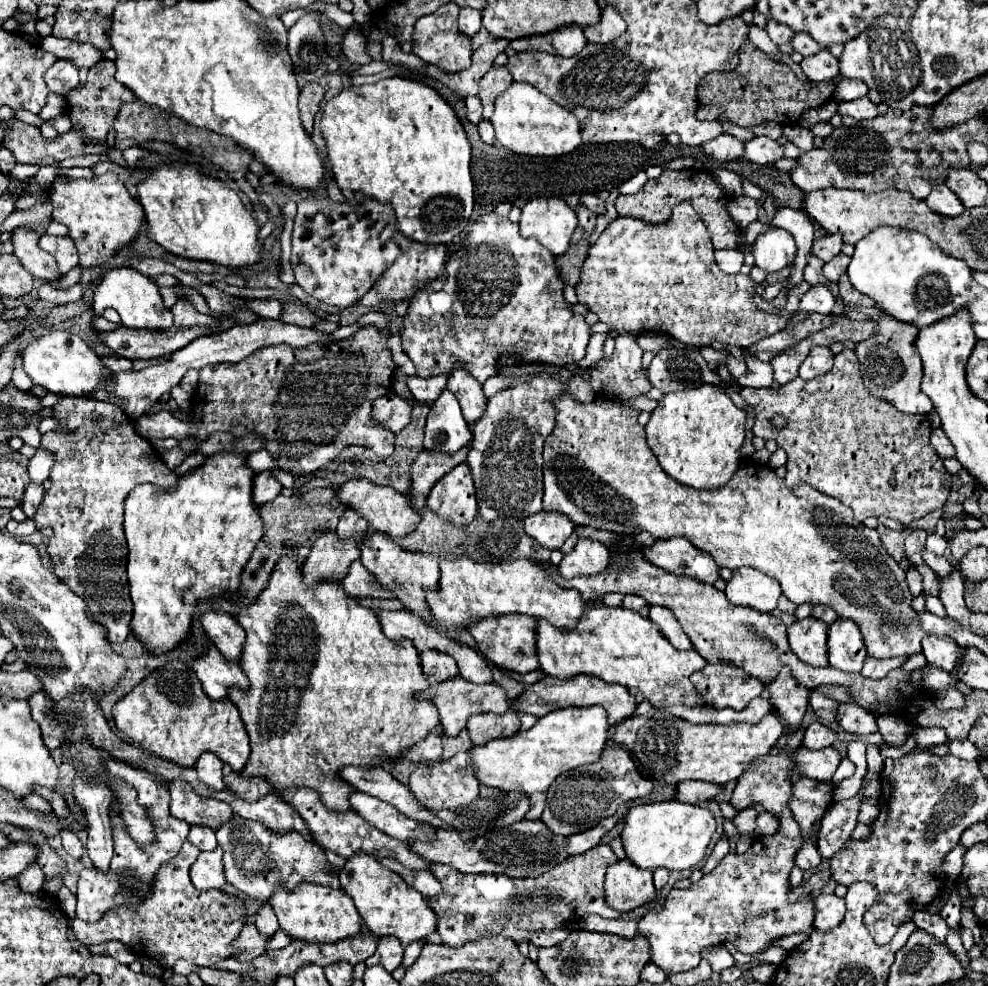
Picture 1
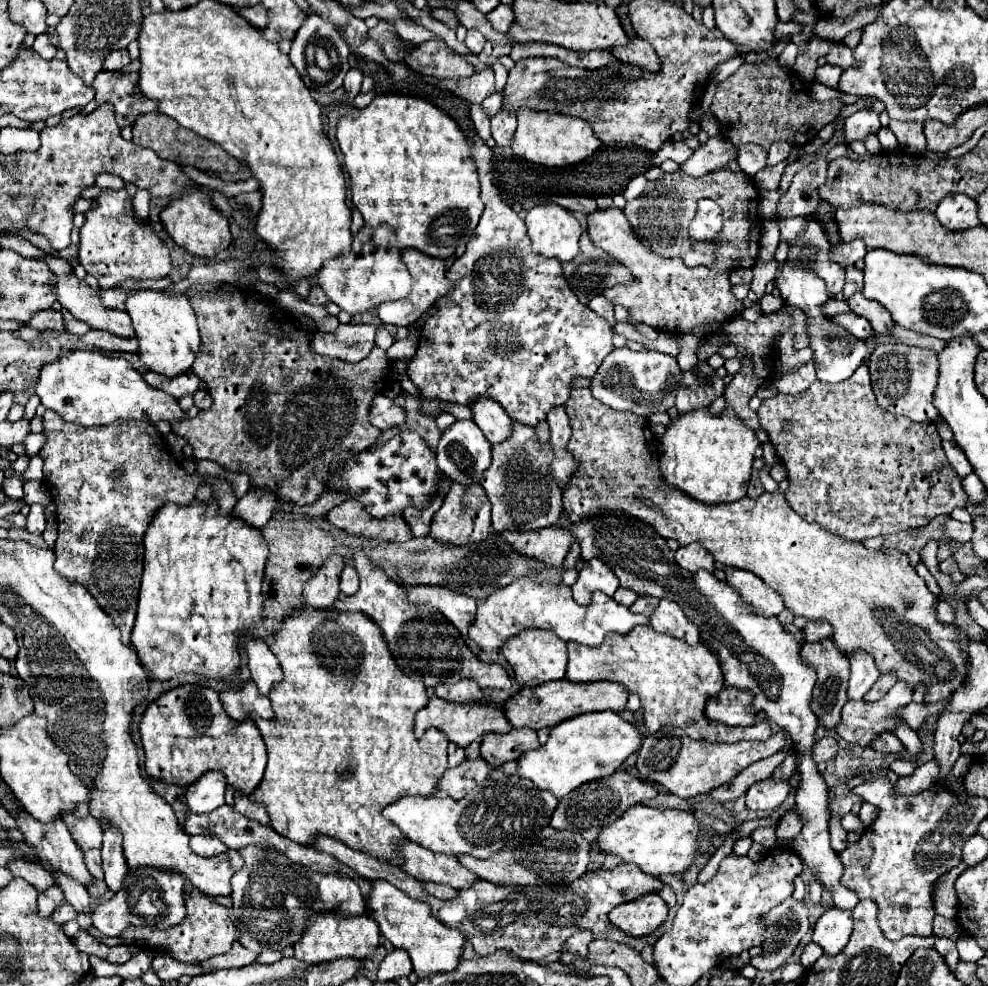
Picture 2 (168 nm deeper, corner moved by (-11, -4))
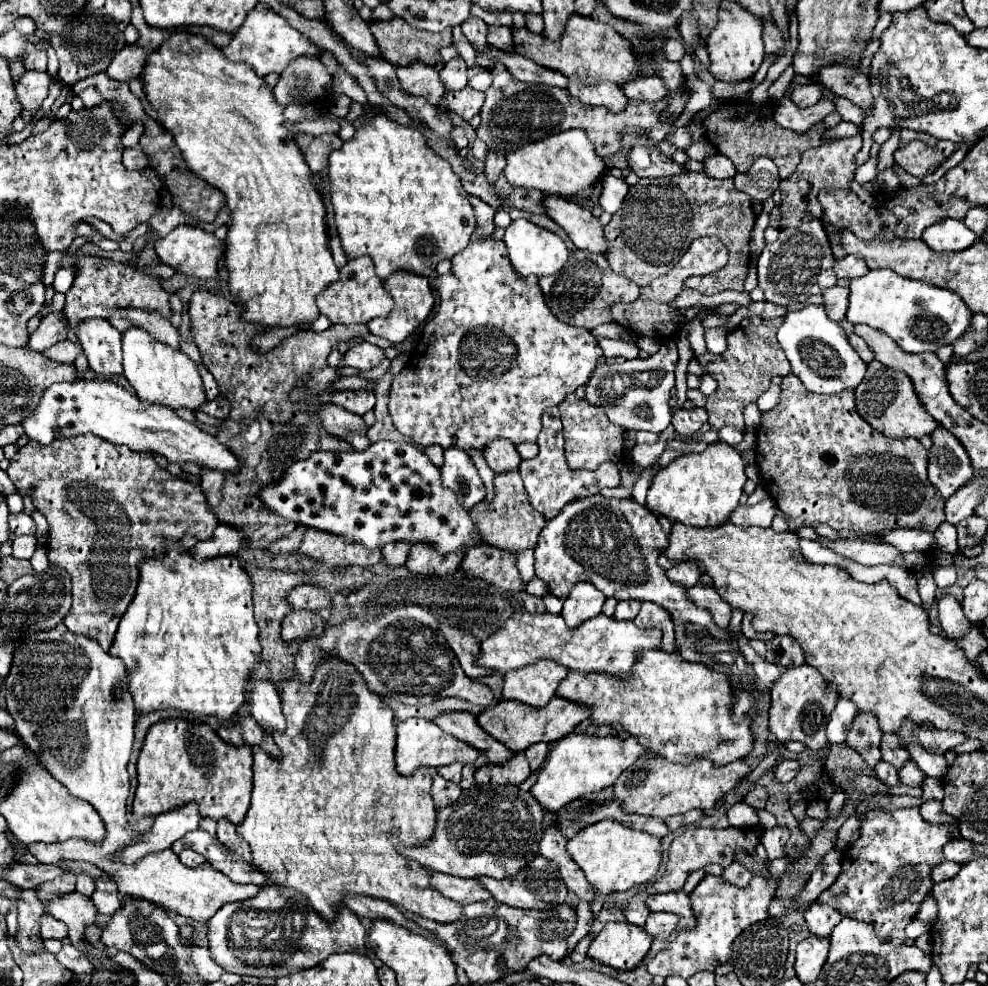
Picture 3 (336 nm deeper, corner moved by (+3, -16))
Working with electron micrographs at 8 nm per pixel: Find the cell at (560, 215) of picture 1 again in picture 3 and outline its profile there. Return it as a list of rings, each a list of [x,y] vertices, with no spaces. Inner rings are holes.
[[[524,218],[512,220],[512,224],[504,230],[502,240],[506,244],[510,264],[512,264],[512,268],[516,270],[516,274],[520,278],[526,278],[530,274],[534,274],[534,276],[556,274],[568,260],[568,248],[566,248],[564,240],[558,234],[548,232],[548,230],[532,224],[530,220],[524,220]]]

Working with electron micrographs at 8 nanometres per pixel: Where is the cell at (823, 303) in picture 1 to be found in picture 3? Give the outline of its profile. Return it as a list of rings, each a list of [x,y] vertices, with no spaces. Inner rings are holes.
[[[810,220],[798,228],[780,230],[780,238],[774,244],[766,244],[758,258],[758,284],[764,290],[768,302],[782,306],[786,306],[790,300],[804,302],[806,298],[836,284],[834,264],[836,260],[822,222]]]

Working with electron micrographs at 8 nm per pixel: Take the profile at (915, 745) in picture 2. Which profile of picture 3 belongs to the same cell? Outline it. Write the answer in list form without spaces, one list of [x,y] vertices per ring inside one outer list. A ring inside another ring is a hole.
[[[916,762],[906,764],[906,768],[900,768],[898,772],[900,772],[902,784],[906,784],[906,786],[916,786],[916,788],[920,788],[920,786],[924,784],[926,774],[916,766]]]

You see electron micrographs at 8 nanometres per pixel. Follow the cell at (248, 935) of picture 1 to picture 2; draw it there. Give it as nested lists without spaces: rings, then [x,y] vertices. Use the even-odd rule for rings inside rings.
[[[238,940],[232,944],[230,952],[226,954],[220,954],[220,956],[214,956],[206,962],[202,962],[202,966],[206,970],[220,970],[220,968],[236,968],[236,966],[246,966],[246,964],[252,964],[256,962],[258,954],[256,952],[250,952],[248,948],[244,948]]]

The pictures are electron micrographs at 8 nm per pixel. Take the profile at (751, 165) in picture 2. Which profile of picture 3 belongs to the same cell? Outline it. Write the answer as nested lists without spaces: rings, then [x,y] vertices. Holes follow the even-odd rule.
[[[714,154],[714,156],[704,158],[702,166],[704,166],[704,174],[714,176],[714,178],[734,178],[736,176],[734,164],[722,154]]]

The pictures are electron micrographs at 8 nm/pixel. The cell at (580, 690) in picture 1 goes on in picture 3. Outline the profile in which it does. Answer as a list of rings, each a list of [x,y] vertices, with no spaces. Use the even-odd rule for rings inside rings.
[[[554,698],[546,708],[530,708],[528,704],[522,702],[512,702],[512,700],[502,700],[492,708],[486,708],[484,712],[478,714],[478,724],[498,742],[506,744],[514,752],[522,752],[528,746],[536,742],[556,742],[570,734],[576,724],[586,720],[590,716],[588,708],[582,708],[580,704]]]

